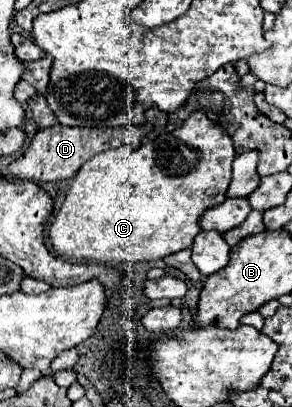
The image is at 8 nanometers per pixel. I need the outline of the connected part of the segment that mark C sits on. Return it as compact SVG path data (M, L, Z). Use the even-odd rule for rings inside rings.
M195 111L173 133L163 133L139 149L127 151L121 147L103 151L89 159L73 177L65 203L49 227L47 241L67 259L91 259L99 263L157 261L165 255L189 249L201 231L201 215L227 199L235 155L229 133L219 123L213 123L213 119L201 115L201 111Z

